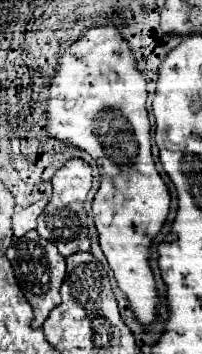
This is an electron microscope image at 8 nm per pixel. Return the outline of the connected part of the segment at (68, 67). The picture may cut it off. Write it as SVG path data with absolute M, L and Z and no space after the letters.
M94 25L86 33L82 33L68 51L58 57L58 65L54 69L50 81L50 95L46 105L46 135L58 139L66 145L88 151L92 159L98 159L100 167L100 189L92 203L94 225L100 237L100 247L106 255L110 269L126 293L136 319L144 325L156 319L156 287L154 277L148 265L150 243L156 233L162 229L168 211L170 211L170 193L164 185L162 177L156 171L152 161L152 143L150 143L150 121L146 111L146 81L142 73L136 69L136 57L130 49L128 41L116 31L114 25Z

